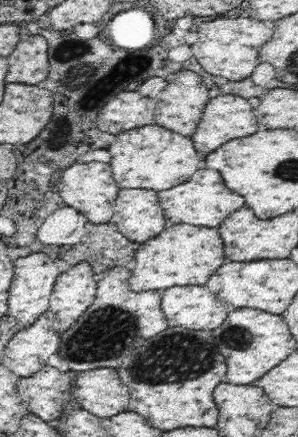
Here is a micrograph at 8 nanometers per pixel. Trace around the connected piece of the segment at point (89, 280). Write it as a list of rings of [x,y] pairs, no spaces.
[[[89,262],[77,263],[59,274],[48,305],[59,321],[77,321],[94,302],[98,282],[93,277]]]

